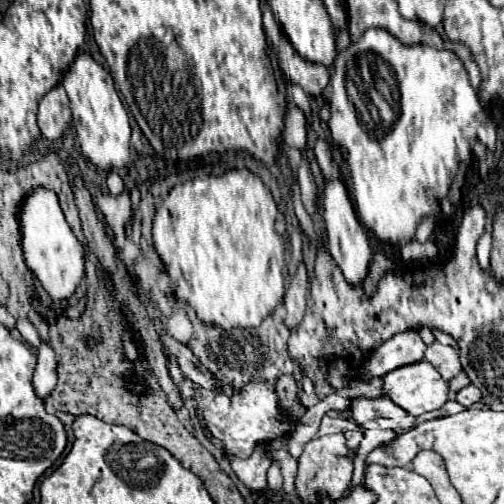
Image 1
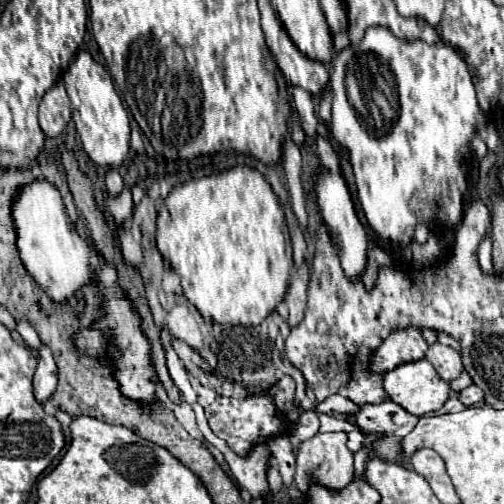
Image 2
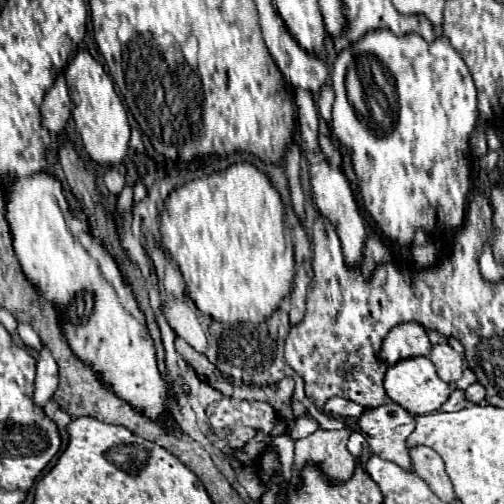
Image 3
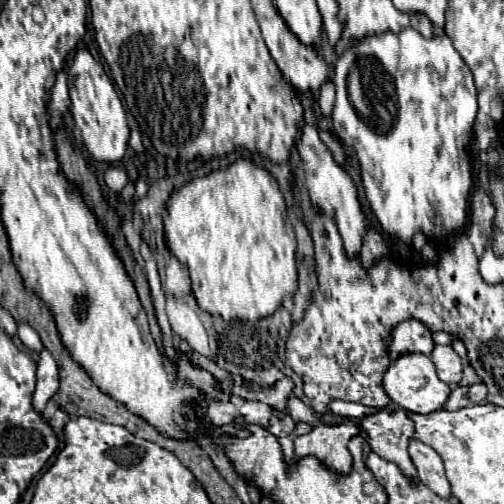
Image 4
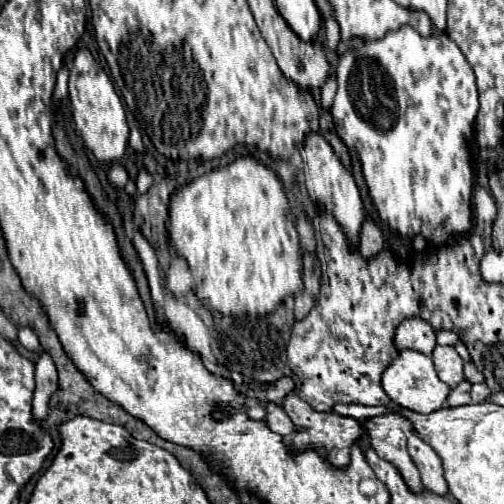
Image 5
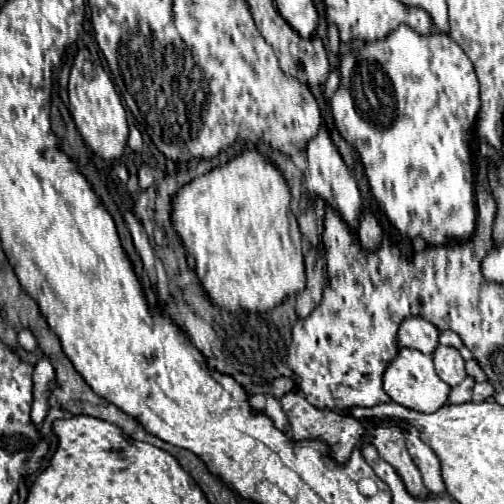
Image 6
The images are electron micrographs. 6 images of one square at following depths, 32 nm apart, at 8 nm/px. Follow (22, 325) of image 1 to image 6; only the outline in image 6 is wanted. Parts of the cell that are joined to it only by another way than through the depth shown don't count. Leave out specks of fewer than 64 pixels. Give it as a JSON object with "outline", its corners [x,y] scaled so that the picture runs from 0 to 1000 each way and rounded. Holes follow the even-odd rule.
{"outline":[[[46,653],[36,661],[36,685],[56,698],[65,698],[75,683],[63,659],[56,653]]]}

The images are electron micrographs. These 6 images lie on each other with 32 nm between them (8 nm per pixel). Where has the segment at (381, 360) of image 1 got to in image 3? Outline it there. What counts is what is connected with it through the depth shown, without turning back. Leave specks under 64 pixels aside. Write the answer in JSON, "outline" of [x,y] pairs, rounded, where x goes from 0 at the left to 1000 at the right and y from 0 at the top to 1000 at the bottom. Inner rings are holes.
{"outline":[[[806,639],[774,655],[762,675],[754,710],[770,722],[786,722],[798,710],[813,706],[849,706],[857,683],[849,675],[849,655],[837,643]]]}

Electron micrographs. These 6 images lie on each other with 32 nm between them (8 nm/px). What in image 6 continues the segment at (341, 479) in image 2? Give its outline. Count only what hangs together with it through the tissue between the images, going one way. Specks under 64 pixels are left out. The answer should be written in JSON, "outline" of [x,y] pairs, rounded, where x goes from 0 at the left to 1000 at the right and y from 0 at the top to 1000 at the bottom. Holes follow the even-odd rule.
{"outline":[[[579,774],[571,782],[563,782],[556,790],[560,798],[560,813],[563,821],[571,825],[575,833],[575,861],[583,873],[603,873],[603,869],[639,869],[651,877],[655,885],[655,897],[659,897],[659,909],[667,917],[687,917],[694,897],[714,881],[718,865],[722,865],[722,845],[714,833],[706,833],[702,825],[694,821],[679,821],[679,817],[667,817],[667,813],[635,813],[635,810],[623,810],[595,778]]]}

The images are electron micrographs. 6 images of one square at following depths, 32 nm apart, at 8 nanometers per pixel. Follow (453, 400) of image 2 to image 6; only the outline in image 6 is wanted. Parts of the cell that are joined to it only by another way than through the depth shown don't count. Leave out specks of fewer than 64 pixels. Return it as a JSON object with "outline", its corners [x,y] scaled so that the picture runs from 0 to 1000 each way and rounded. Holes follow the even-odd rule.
{"outline":[[[925,750],[917,762],[909,762],[905,770],[897,770],[897,778],[893,778],[893,786],[889,786],[889,798],[893,802],[917,802],[917,798],[933,798],[933,790],[937,790],[937,766],[940,766],[944,758],[940,758],[940,750]]]}

